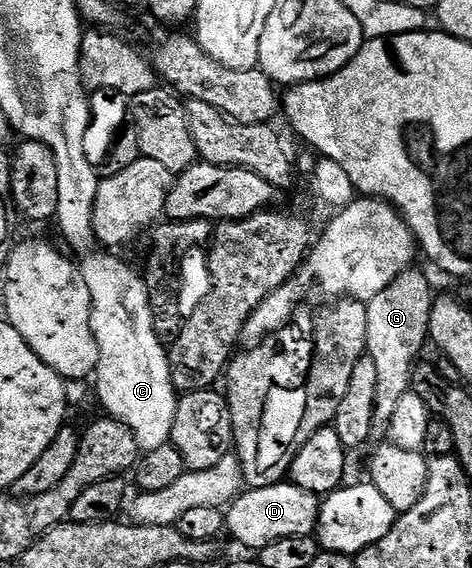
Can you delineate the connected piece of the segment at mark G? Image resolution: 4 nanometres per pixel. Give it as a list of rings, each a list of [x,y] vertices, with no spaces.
[[[412,267],[406,269],[400,277],[395,279],[393,283],[389,283],[389,287],[385,287],[385,291],[381,291],[381,295],[377,295],[373,300],[366,302],[368,309],[368,339],[366,352],[373,359],[373,363],[377,363],[377,399],[375,400],[375,424],[379,427],[390,426],[391,420],[394,417],[394,411],[397,409],[397,403],[400,402],[401,397],[406,393],[412,392],[411,377],[414,375],[414,369],[417,362],[420,360],[419,352],[426,347],[427,341],[429,345],[429,338],[433,333],[433,326],[431,324],[431,312],[433,311],[433,303],[435,302],[436,294],[431,293],[431,281],[425,274],[419,270],[419,267]]]

